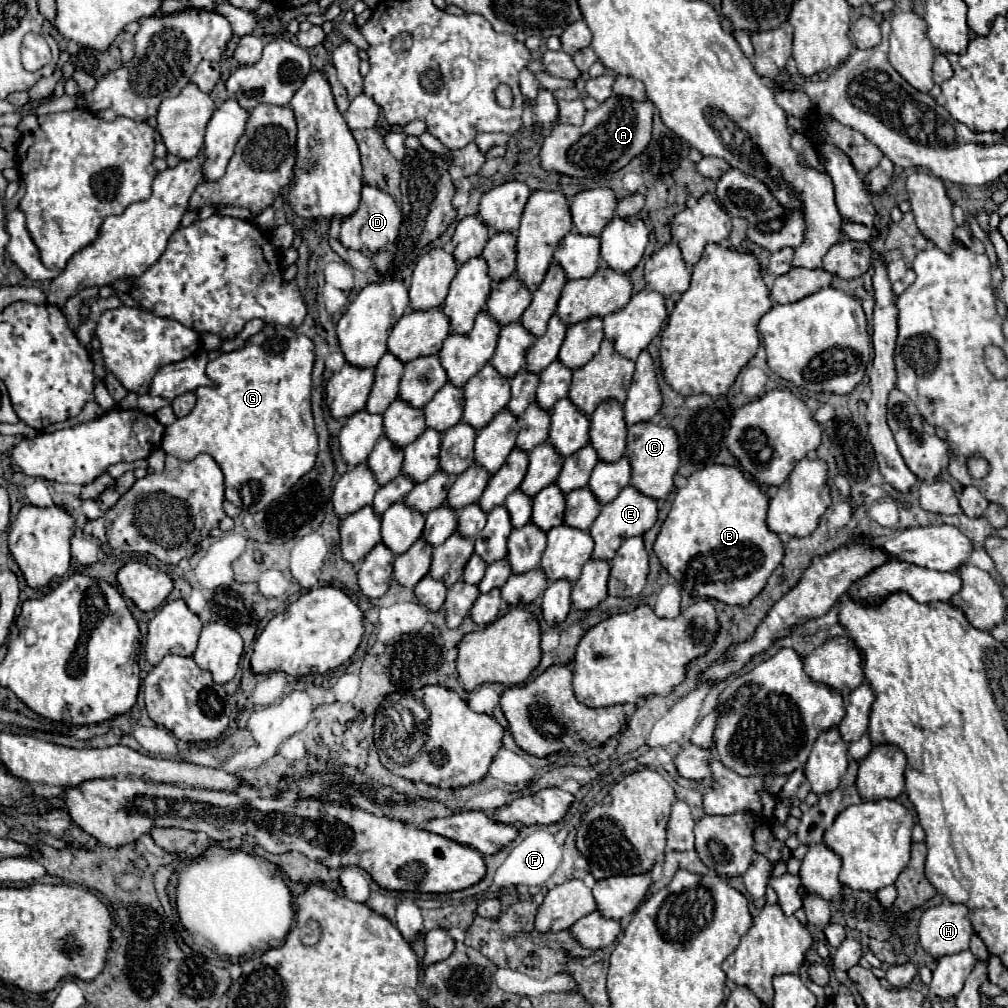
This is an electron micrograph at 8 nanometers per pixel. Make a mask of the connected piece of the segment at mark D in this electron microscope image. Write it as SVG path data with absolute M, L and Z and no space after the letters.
M364 185L362 187L362 199L358 209L340 221L340 243L350 249L370 249L378 251L386 243L392 243L398 237L398 227L402 223L402 211L394 203L394 199L384 191L374 185Z

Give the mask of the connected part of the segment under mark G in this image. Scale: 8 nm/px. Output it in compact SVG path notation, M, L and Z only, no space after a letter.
M266 325L260 333L252 335L244 349L242 351L232 351L232 353L224 353L220 355L218 359L210 361L208 367L206 367L206 373L212 381L216 381L216 387L198 387L196 389L196 407L182 419L176 419L174 425L168 425L166 429L166 437L162 439L162 449L172 455L172 457L178 457L182 461L190 461L194 459L194 455L200 455L200 453L208 453L210 457L214 457L214 461L220 465L224 477L226 477L226 499L230 503L234 503L238 509L242 511L248 511L248 513L258 513L262 509L266 509L272 501L280 499L286 491L290 491L292 485L298 483L298 479L302 475L306 475L314 463L316 463L316 453L318 453L318 435L316 435L316 429L314 429L314 417L312 417L312 409L310 409L310 393L312 393L312 367L314 367L314 343L306 337L306 335L300 335L292 329L284 329L280 325Z

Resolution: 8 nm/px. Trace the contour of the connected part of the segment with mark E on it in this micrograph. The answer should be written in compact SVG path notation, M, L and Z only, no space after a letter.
M632 485L624 487L624 489L620 491L620 495L618 495L614 501L610 501L610 503L606 503L606 505L602 507L600 515L596 517L596 521L594 521L592 527L590 527L590 535L592 535L594 543L596 543L592 557L594 557L594 559L606 559L606 561L610 561L610 559L616 555L620 543L622 543L626 537L644 535L644 533L656 523L656 519L658 519L658 505L656 505L656 501L654 501L652 497L642 495L642 493L640 493L638 489L634 489Z

